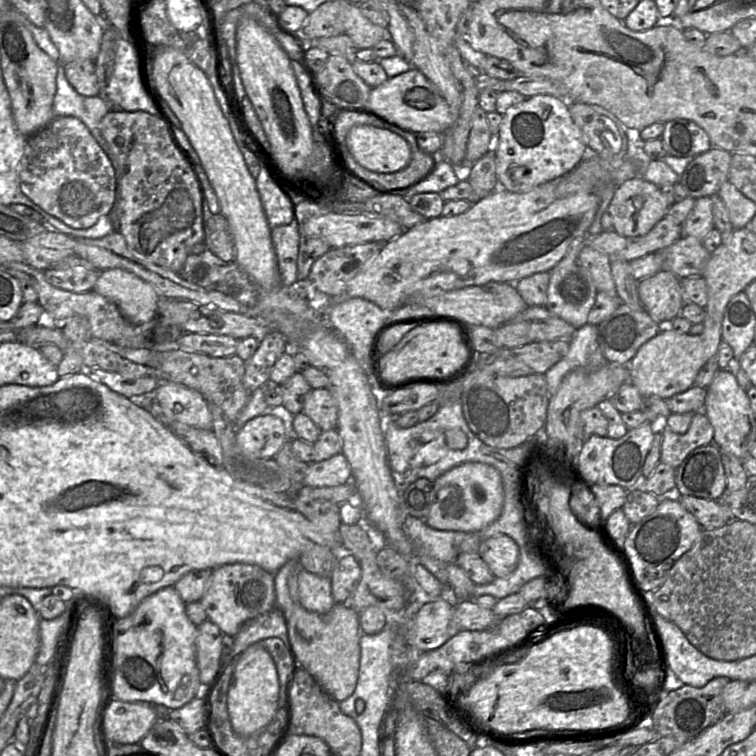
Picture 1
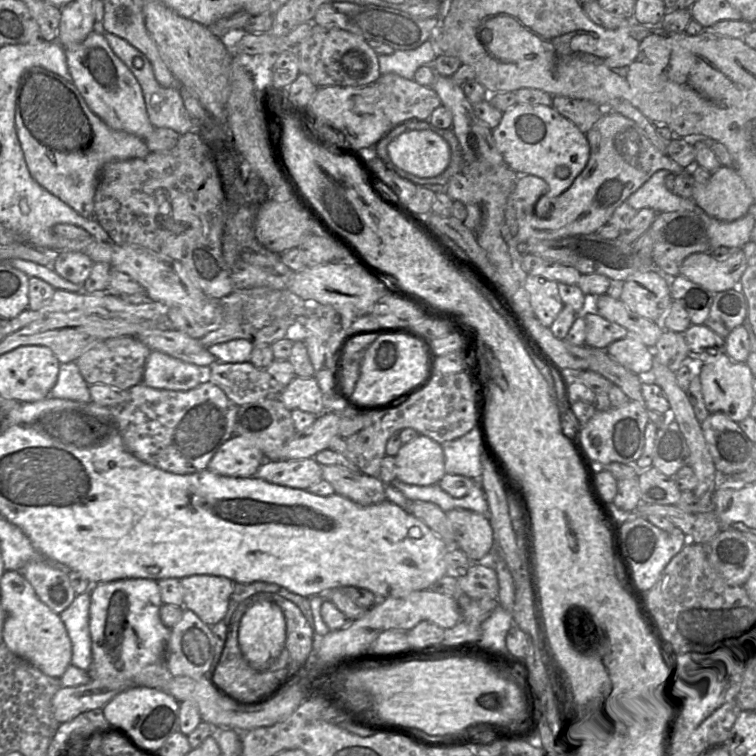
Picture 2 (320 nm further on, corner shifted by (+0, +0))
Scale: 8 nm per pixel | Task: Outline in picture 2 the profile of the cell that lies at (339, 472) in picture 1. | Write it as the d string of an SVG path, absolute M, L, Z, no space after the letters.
M315 458L265 460L254 476L273 484L302 490L308 490L323 479L322 465Z

